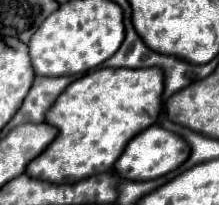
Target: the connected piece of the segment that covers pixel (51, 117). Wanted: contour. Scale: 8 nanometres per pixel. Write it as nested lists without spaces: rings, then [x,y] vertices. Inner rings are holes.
[[[158,67],[150,69],[96,69],[92,73],[82,75],[76,79],[64,93],[60,93],[58,101],[48,109],[46,123],[58,129],[56,139],[46,147],[44,153],[40,153],[36,159],[32,159],[26,167],[26,175],[50,181],[50,183],[76,183],[84,177],[90,177],[94,173],[110,171],[114,161],[124,151],[126,143],[144,131],[146,127],[154,125],[158,119],[158,113],[162,111],[162,71]]]

